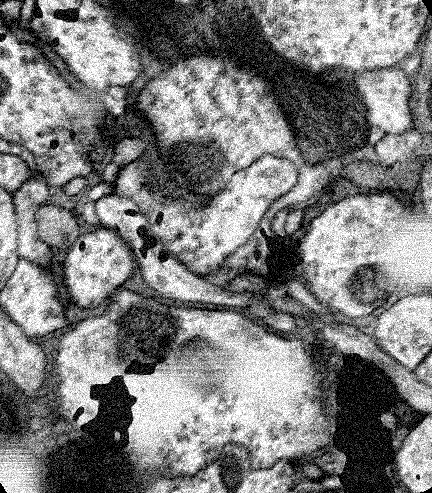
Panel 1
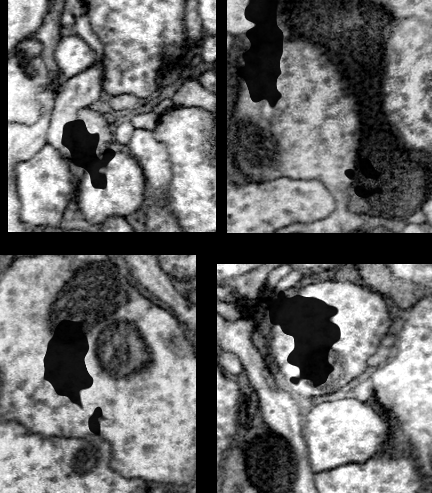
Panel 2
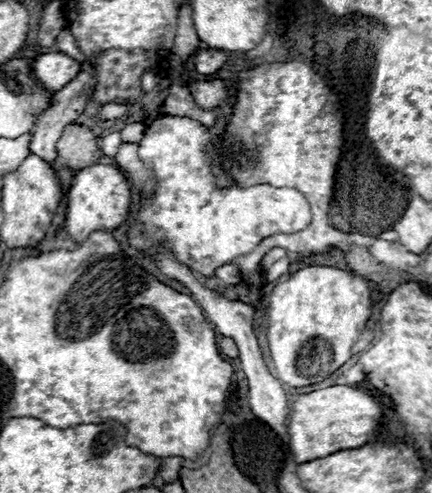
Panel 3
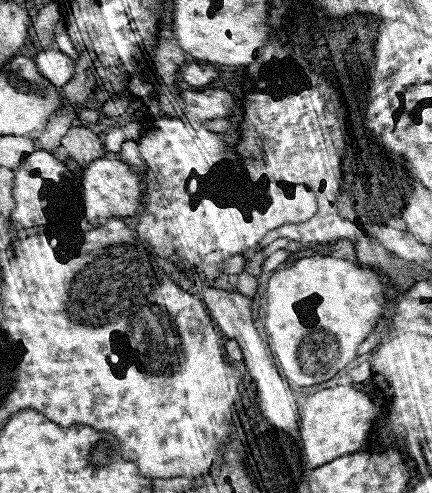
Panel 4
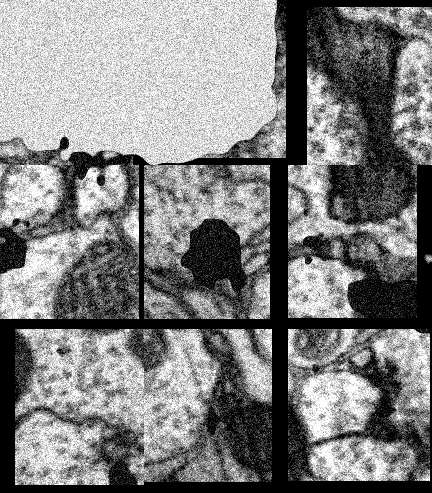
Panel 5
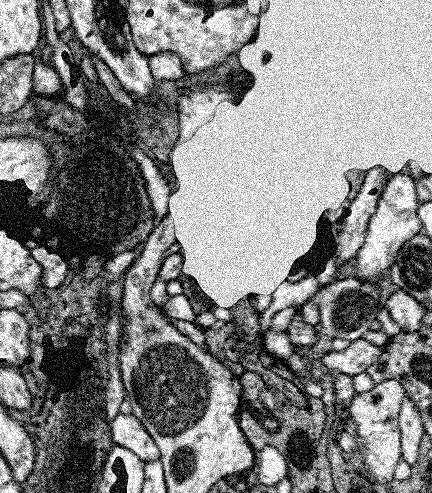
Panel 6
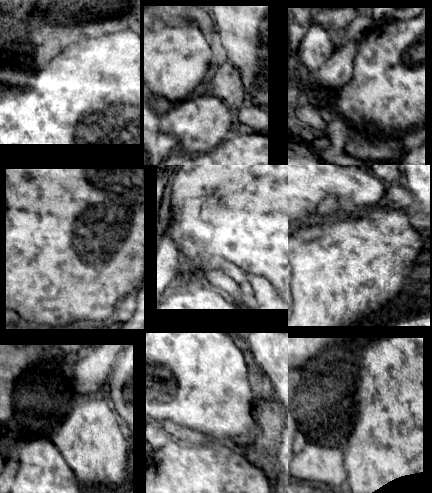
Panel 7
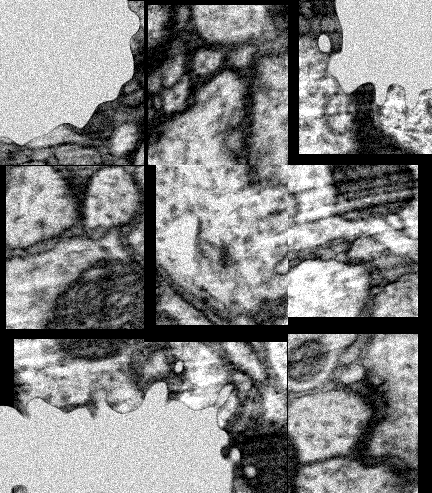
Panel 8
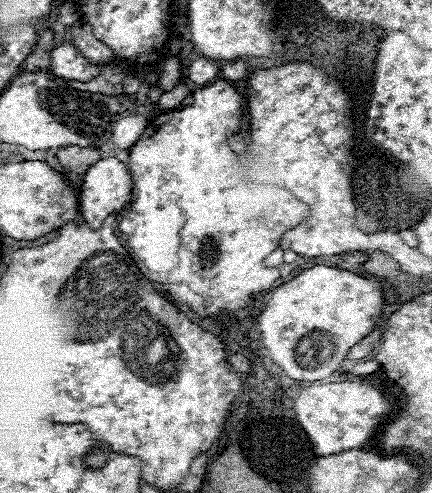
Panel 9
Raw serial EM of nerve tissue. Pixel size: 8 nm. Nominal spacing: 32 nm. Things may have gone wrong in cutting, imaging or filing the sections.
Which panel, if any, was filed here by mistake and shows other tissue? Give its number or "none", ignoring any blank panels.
6

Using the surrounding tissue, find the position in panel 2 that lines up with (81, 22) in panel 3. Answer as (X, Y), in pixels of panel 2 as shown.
(97, 8)

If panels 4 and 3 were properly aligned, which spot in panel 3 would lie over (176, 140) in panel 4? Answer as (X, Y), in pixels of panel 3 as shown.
(174, 140)

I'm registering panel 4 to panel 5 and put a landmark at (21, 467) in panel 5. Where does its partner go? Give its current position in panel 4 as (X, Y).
(11, 470)

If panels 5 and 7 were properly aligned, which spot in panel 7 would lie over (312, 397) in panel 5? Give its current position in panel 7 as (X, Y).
(89, 418)

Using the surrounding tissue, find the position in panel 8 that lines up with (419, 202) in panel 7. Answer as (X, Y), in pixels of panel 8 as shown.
(258, 37)

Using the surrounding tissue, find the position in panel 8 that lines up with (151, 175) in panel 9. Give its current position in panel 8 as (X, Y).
(163, 180)

